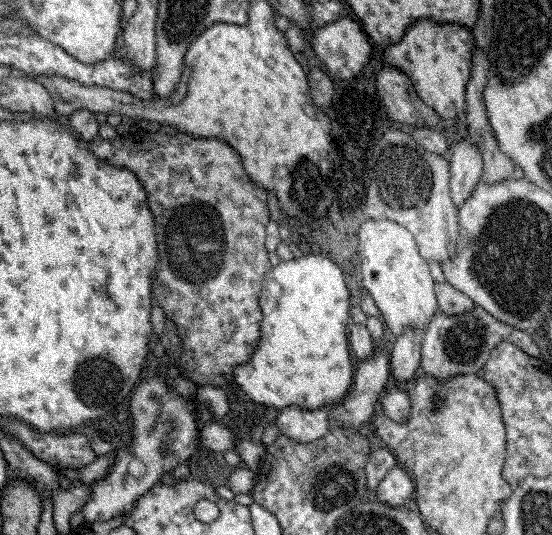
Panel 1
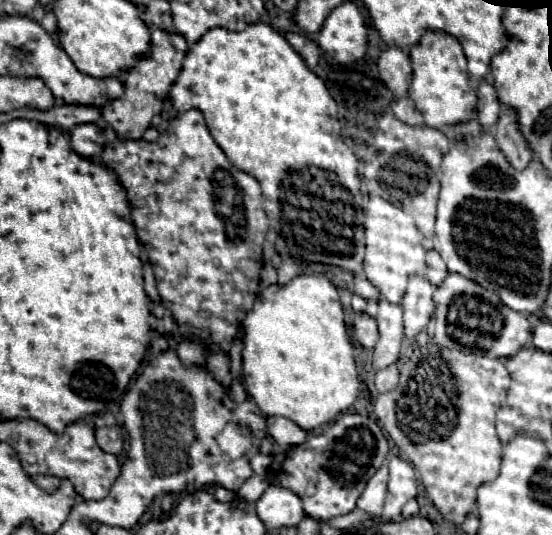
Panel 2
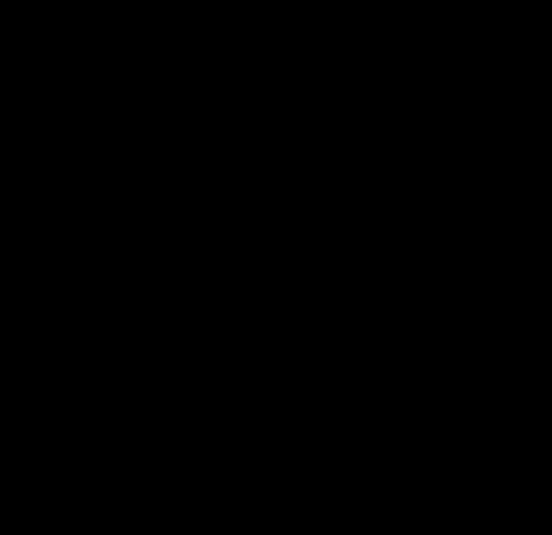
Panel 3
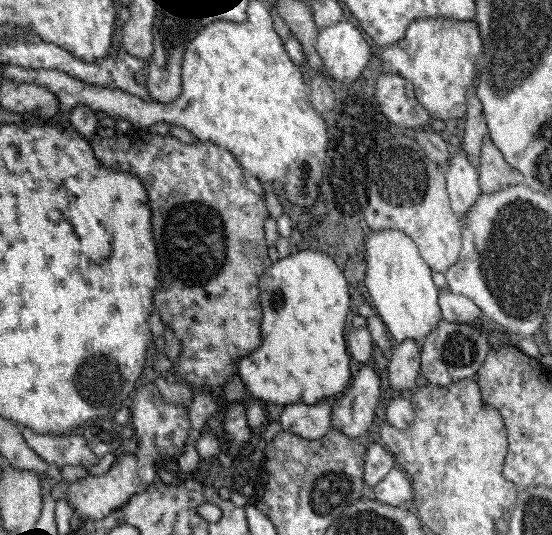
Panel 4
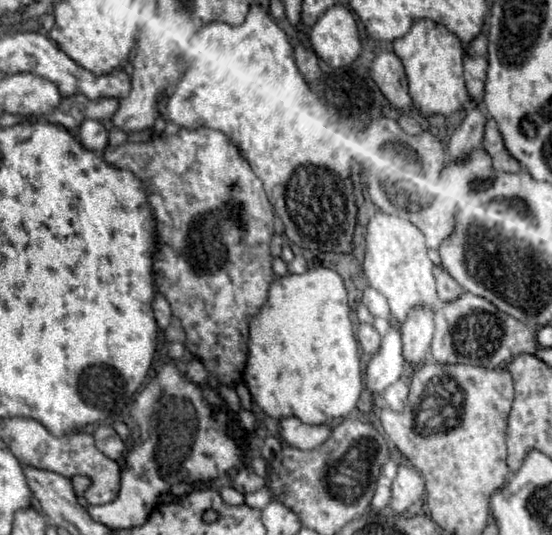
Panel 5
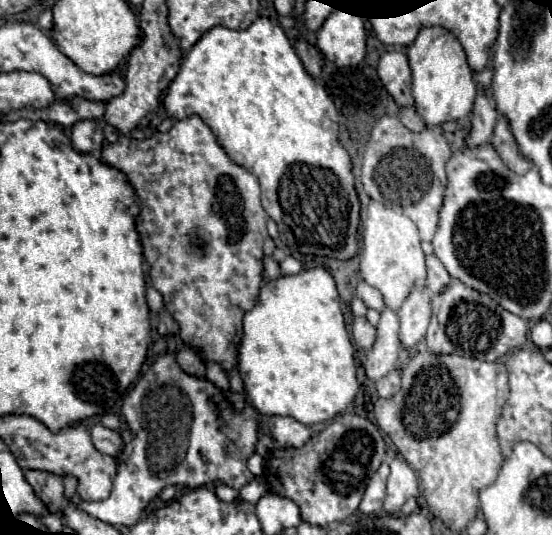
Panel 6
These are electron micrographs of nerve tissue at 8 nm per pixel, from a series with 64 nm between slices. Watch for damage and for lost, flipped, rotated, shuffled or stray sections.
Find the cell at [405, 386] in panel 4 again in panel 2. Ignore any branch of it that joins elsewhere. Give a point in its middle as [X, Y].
[418, 304]

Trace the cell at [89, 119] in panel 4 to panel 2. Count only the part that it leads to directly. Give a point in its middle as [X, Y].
[88, 140]

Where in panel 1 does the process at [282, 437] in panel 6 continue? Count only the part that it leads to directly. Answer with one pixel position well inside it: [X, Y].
[301, 425]

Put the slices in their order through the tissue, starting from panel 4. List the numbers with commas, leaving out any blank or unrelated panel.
4, 1, 5, 6, 2

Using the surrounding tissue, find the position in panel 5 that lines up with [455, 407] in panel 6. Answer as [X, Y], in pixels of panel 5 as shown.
[461, 411]

